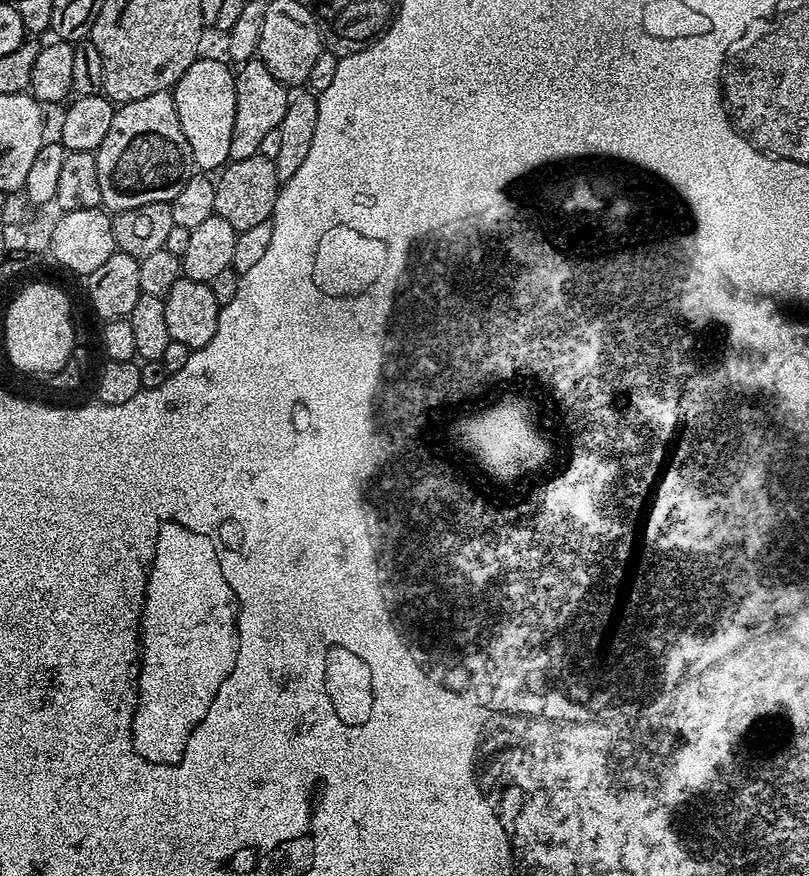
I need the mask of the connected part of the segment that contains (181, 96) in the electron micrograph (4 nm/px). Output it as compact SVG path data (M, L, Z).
M197 58L188 67L186 74L182 74L172 97L178 110L182 134L186 134L186 142L190 142L190 154L194 158L195 167L201 173L212 174L229 163L230 138L234 134L236 78L233 69L223 59L204 59Z

